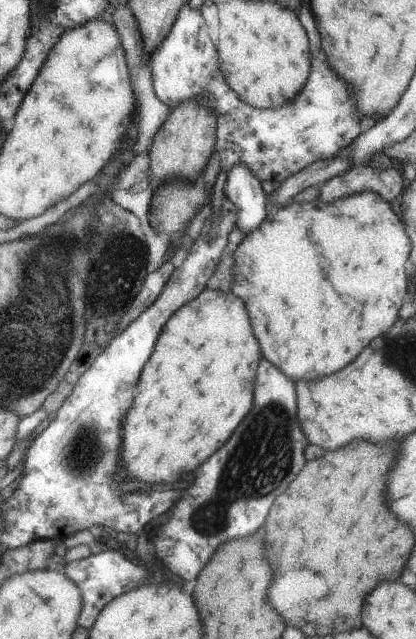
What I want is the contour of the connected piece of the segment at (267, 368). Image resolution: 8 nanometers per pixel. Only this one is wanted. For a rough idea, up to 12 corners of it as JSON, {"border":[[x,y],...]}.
{"border":[[268,360],[229,440],[148,535],[193,580],[255,533],[306,461],[293,380]]}

